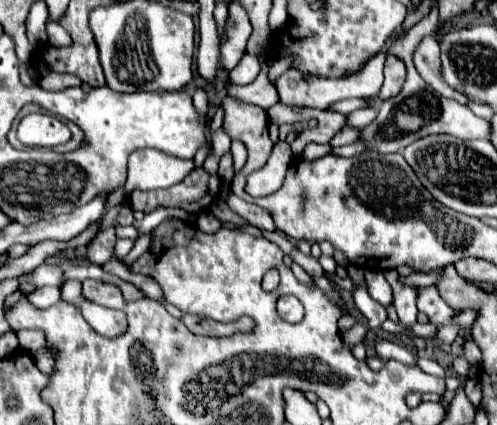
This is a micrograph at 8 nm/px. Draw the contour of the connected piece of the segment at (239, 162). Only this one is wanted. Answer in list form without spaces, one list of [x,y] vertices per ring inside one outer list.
[[[235,141],[235,143],[233,143],[233,169],[235,169],[235,173],[239,173],[239,171],[243,169],[245,159],[247,159],[245,147],[243,147],[239,141]]]

